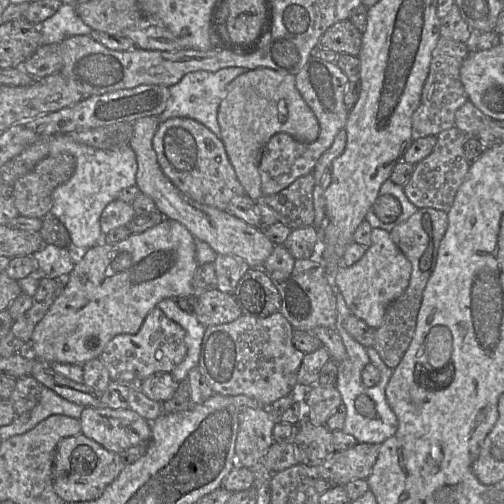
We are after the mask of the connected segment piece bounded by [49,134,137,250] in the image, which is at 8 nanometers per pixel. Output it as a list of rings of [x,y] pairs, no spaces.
[[[69,134],[51,135],[49,138],[50,138],[50,141],[60,141],[61,139],[64,139],[64,142],[69,142],[76,147],[75,154],[72,154],[74,159],[76,160],[75,171],[68,181],[59,185],[53,190],[52,195],[51,195],[52,196],[52,208],[51,208],[50,213],[54,215],[65,226],[65,228],[67,229],[69,233],[71,243],[75,246],[75,249],[76,250],[87,250],[88,248],[96,246],[97,244],[101,243],[104,239],[105,235],[102,234],[101,227],[100,227],[100,216],[104,208],[113,200],[118,199],[119,193],[124,188],[131,187],[136,184],[136,172],[137,172],[136,155],[129,145],[124,145],[117,150],[101,150],[101,149],[97,149],[91,146],[81,144],[75,141]]]

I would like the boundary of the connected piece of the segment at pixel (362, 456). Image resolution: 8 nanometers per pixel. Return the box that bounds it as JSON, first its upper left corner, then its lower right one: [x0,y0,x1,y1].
[307,443,378,486]

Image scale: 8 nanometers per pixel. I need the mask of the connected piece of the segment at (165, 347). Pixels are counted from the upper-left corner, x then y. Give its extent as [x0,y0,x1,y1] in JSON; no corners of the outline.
[99,307,186,389]

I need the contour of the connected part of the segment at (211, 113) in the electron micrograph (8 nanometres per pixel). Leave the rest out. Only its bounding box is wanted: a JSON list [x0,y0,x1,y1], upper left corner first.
[156,67,247,137]

